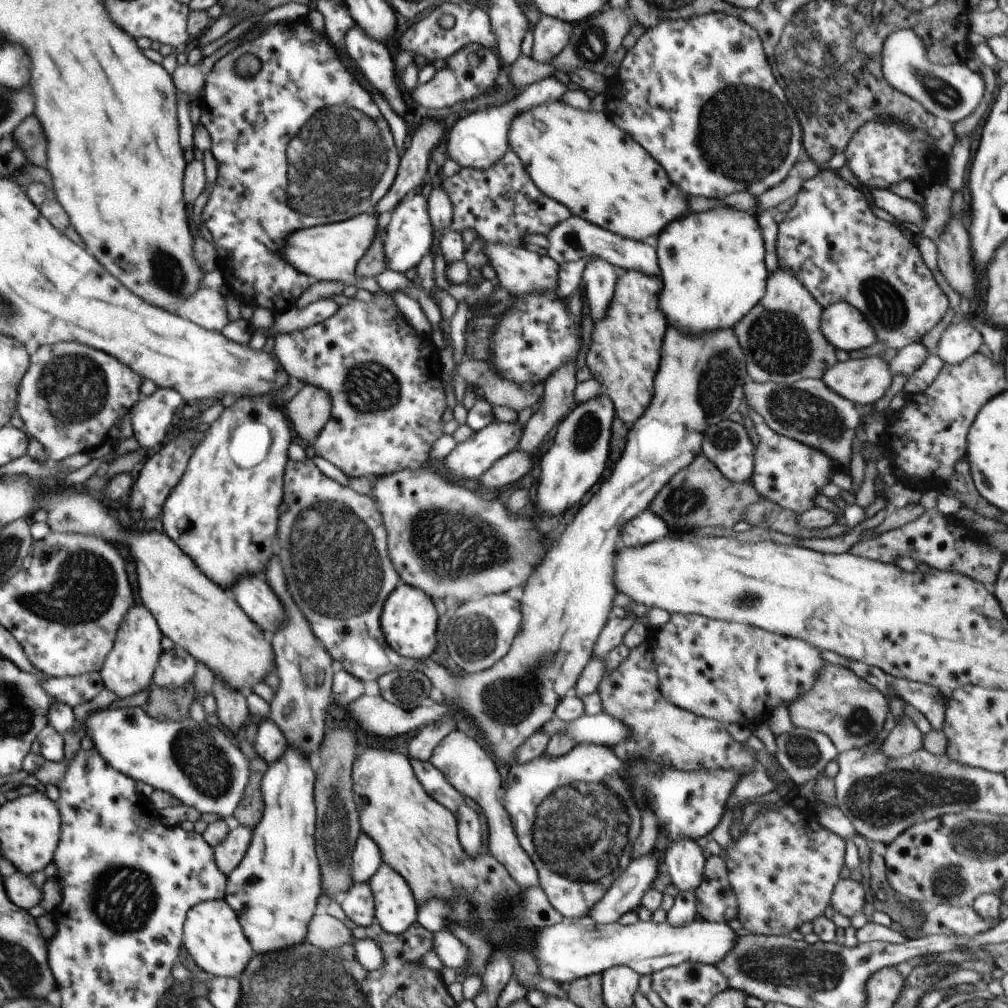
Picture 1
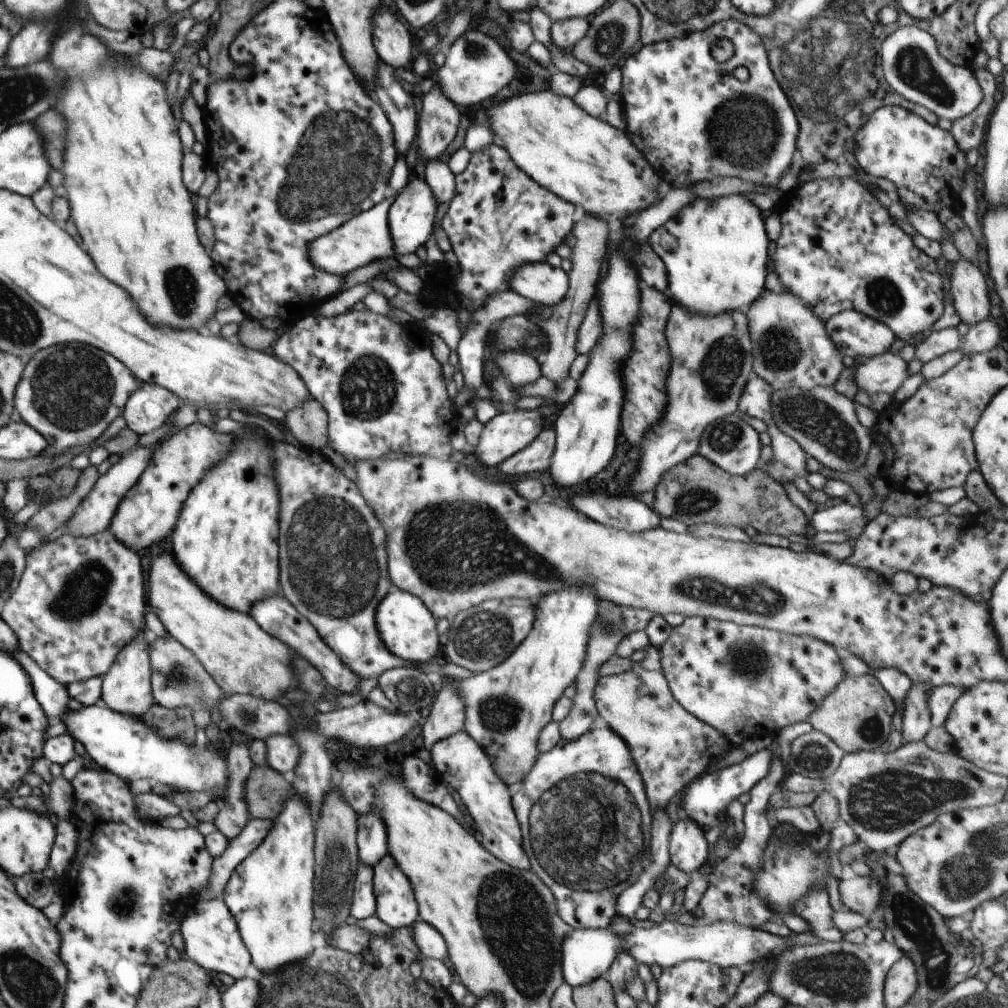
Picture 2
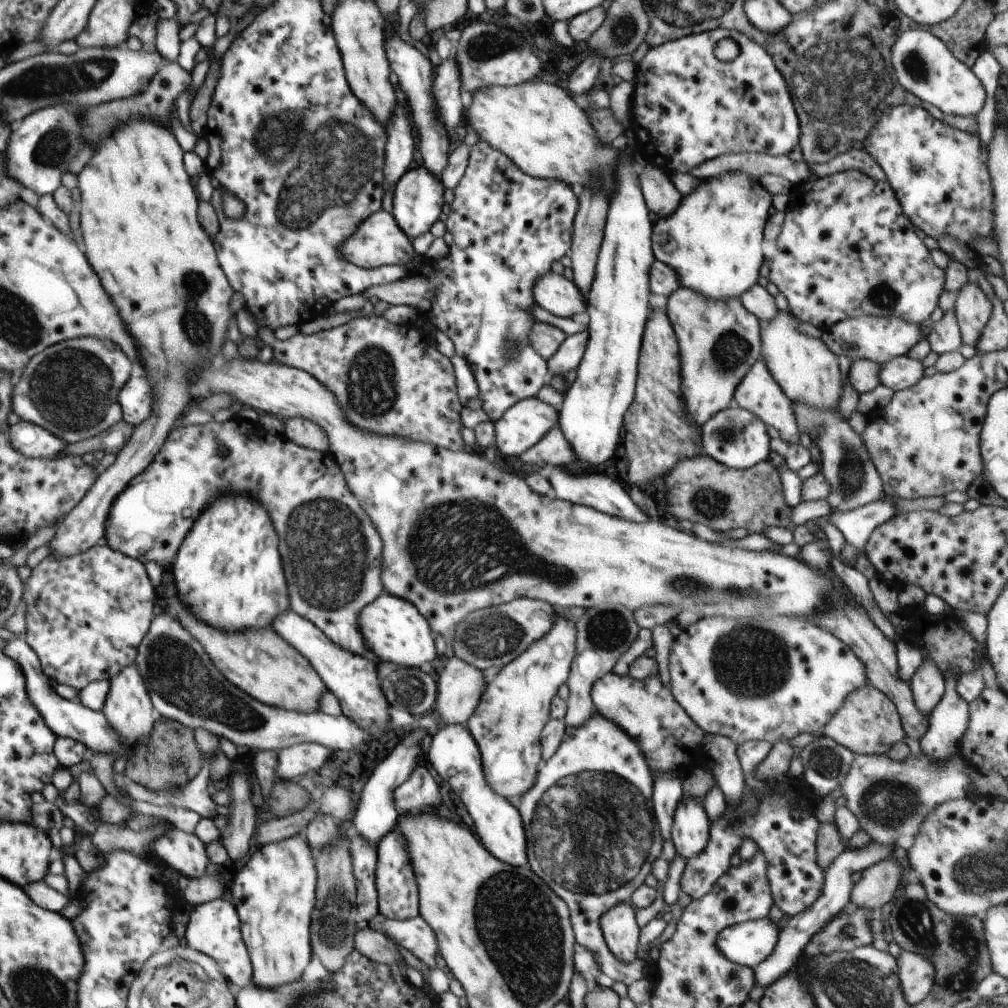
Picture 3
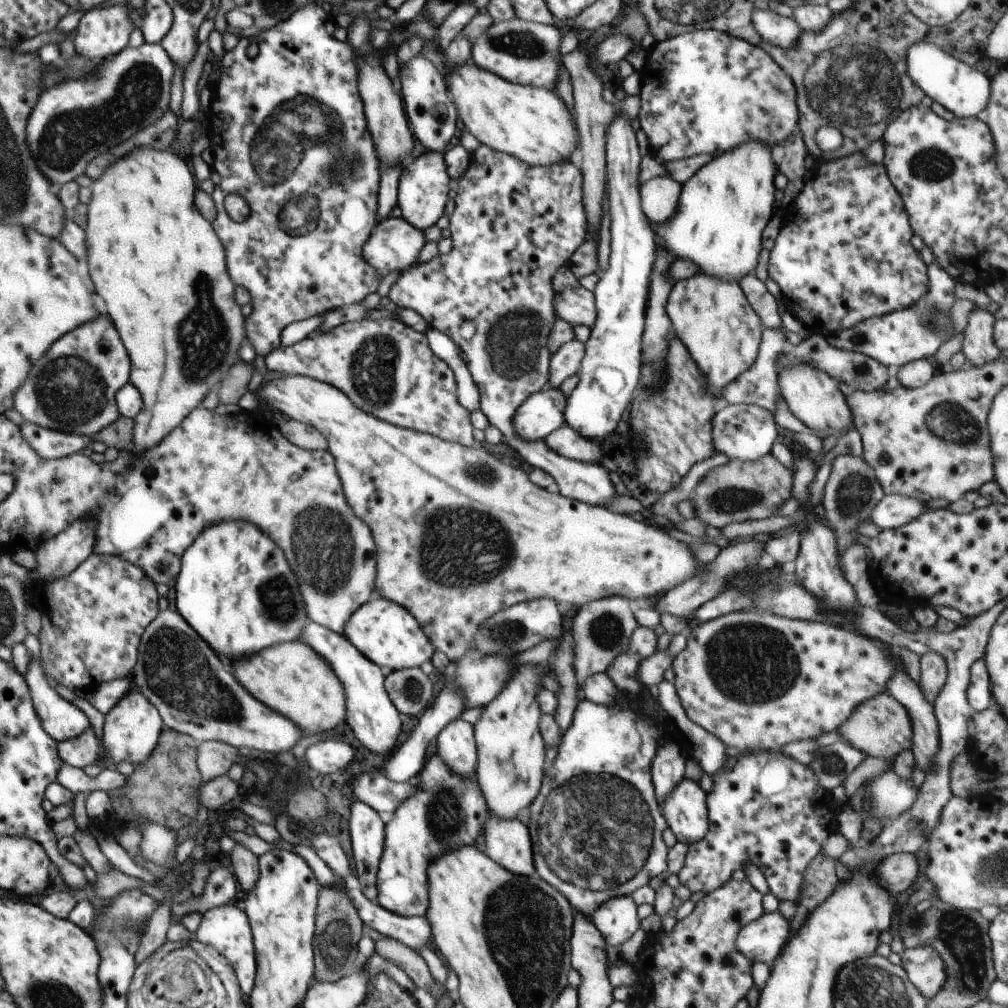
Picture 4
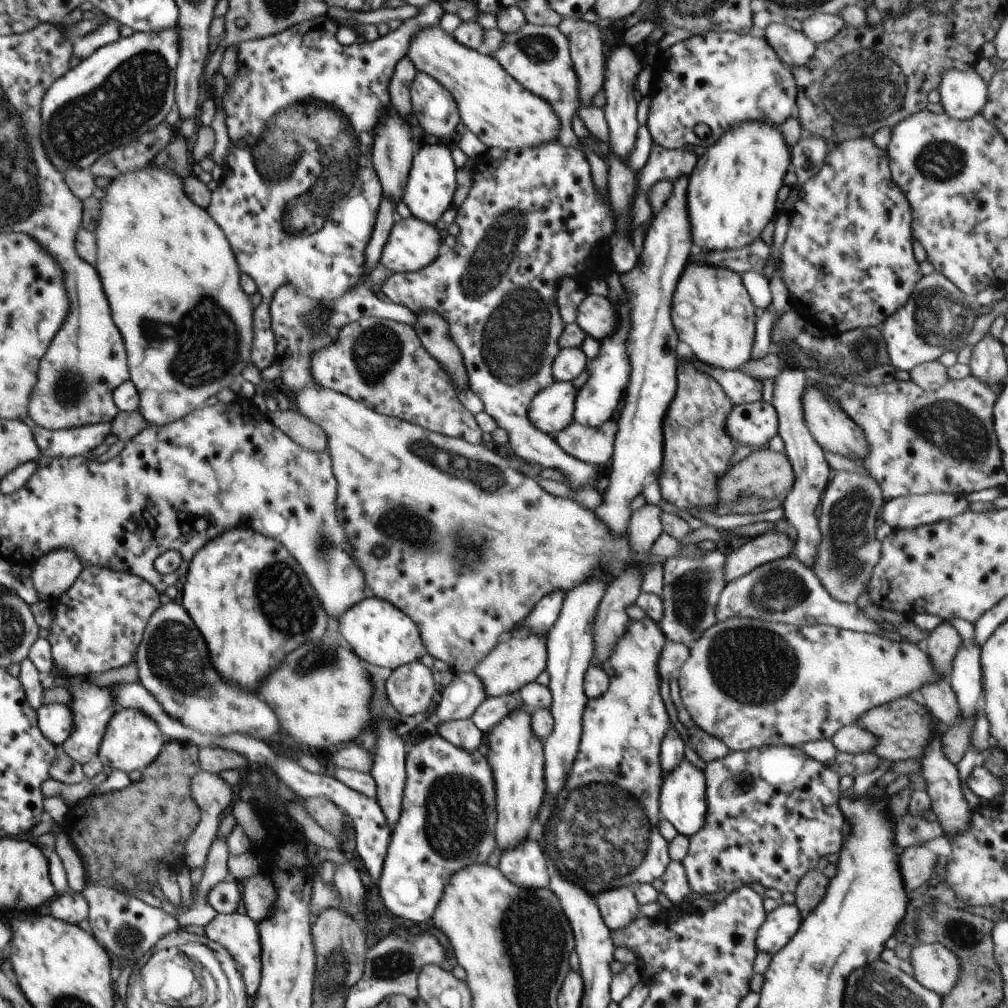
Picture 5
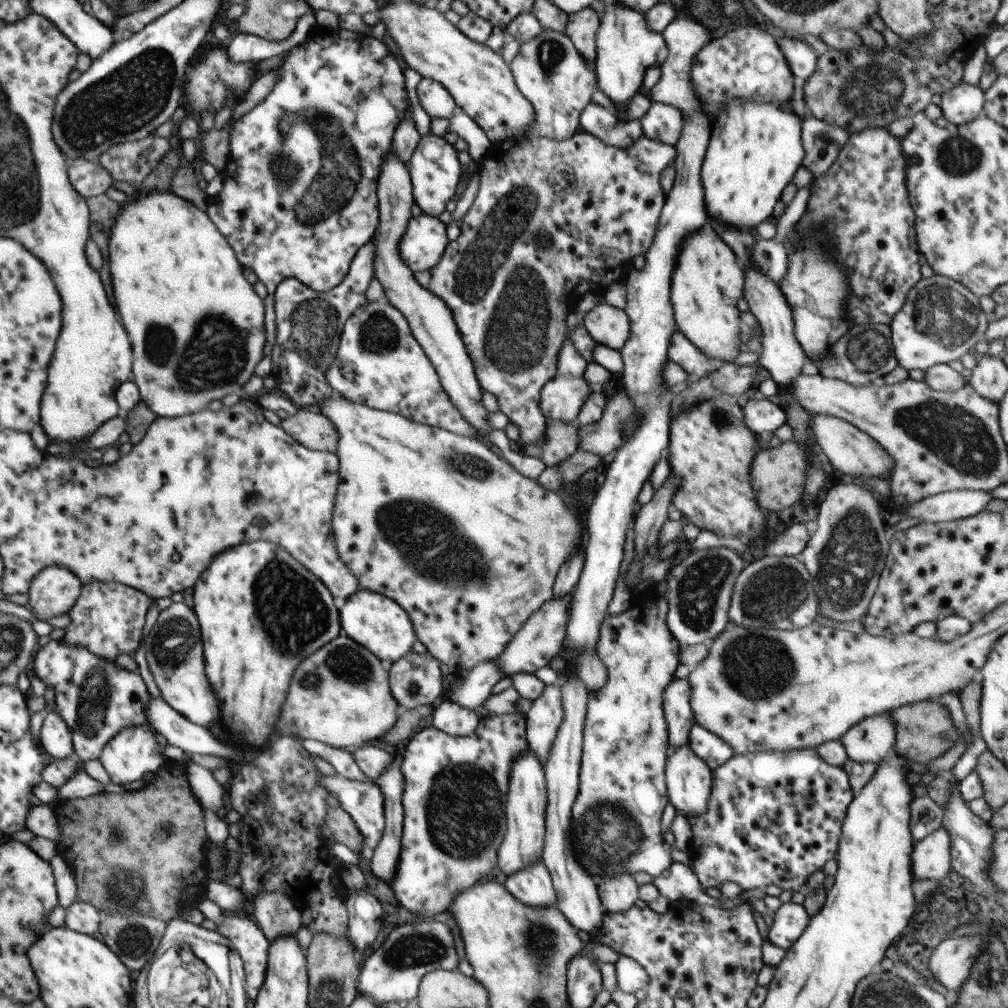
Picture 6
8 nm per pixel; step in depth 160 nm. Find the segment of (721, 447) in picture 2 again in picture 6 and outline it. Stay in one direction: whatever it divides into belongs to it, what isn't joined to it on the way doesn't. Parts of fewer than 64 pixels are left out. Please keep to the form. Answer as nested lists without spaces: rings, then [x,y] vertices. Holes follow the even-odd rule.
[[[758,394],[746,397],[742,402],[745,425],[756,436],[772,433],[787,422],[787,412],[765,396]]]

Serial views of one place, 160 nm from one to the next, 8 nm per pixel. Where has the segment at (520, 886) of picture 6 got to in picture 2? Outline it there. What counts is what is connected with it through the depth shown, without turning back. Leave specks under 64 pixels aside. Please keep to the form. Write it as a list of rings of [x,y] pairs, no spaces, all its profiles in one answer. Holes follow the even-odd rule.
[[[462,729],[440,739],[429,751],[433,767],[444,782],[456,790],[468,814],[472,816],[475,829],[482,834],[483,847],[511,867],[530,870],[531,864],[523,849],[521,826],[511,803],[512,789],[495,773],[484,749]]]

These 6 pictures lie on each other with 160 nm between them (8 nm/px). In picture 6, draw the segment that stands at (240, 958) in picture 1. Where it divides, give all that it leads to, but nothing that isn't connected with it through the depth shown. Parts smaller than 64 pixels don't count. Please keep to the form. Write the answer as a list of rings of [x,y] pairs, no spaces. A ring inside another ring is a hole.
[[[208,898],[198,901],[196,906],[200,910],[202,918],[213,920],[217,926],[216,930],[234,944],[234,949],[237,950],[237,953],[243,960],[247,995],[249,996],[251,1003],[254,1002],[259,995],[261,986],[266,980],[266,969],[271,942],[264,936],[262,929],[254,921],[238,915],[232,917],[225,916],[223,910]]]

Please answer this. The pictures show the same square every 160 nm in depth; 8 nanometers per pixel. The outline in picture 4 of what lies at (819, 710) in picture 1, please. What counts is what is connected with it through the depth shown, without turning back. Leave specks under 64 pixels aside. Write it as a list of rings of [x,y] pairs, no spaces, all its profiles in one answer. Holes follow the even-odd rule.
[[[887,692],[880,693],[859,704],[838,730],[848,744],[861,750],[866,756],[890,760],[903,750],[912,748],[913,724],[911,718],[906,707]]]

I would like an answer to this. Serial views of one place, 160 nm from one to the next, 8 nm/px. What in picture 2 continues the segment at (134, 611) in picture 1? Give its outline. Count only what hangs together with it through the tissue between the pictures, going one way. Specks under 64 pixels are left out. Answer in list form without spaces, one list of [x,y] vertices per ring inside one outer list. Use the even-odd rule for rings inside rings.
[[[141,632],[134,640],[131,640],[116,657],[110,670],[103,676],[102,700],[106,707],[120,714],[129,714],[141,718],[141,716],[154,704],[154,697],[151,687],[151,662],[149,659],[149,648],[151,647],[150,638],[152,635],[147,632]]]

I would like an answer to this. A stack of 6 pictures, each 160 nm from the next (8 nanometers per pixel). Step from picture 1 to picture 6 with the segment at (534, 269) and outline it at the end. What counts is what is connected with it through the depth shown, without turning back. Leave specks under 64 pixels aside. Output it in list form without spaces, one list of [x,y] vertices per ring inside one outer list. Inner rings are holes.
[[[605,301],[596,305],[590,312],[585,314],[584,324],[592,338],[597,343],[609,346],[620,351],[630,336],[631,326],[628,315],[624,309],[608,305]]]

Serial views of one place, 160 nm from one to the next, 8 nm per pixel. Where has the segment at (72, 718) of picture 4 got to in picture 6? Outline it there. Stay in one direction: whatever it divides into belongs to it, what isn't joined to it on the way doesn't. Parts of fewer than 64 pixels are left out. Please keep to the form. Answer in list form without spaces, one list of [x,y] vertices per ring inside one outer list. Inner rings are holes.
[[[53,710],[43,720],[39,744],[56,760],[75,758],[74,736],[64,718]]]

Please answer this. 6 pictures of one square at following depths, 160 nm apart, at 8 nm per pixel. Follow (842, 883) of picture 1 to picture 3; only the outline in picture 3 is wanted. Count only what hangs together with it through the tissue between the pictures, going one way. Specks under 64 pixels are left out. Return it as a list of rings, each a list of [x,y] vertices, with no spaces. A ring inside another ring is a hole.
[[[892,858],[881,860],[863,870],[864,876],[854,884],[851,902],[858,908],[879,911],[886,902],[894,899],[894,892],[902,880],[902,868]]]

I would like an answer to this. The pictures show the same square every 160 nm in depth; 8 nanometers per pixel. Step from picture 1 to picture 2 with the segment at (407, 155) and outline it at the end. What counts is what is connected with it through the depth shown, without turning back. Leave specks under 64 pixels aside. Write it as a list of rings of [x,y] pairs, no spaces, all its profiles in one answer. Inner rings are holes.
[[[432,83],[429,93],[422,98],[422,113],[417,124],[417,137],[423,162],[438,158],[456,134],[460,122],[458,108],[441,88]]]

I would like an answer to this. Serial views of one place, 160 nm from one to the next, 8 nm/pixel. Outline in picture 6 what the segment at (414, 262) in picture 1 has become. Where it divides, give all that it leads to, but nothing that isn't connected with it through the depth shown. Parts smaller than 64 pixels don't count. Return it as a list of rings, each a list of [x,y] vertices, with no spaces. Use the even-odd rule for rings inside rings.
[[[431,132],[421,136],[418,146],[411,156],[407,169],[411,176],[415,203],[422,212],[438,217],[446,210],[446,204],[456,196],[456,186],[462,174],[458,152],[444,137]]]

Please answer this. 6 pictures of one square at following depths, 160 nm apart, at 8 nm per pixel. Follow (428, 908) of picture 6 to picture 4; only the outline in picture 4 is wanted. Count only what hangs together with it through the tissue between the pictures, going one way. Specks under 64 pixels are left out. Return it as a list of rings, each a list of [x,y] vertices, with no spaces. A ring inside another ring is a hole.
[[[438,753],[425,762],[413,784],[416,792],[400,804],[392,820],[385,824],[376,902],[405,917],[424,917],[429,907],[429,864],[448,851],[476,844],[489,816],[489,808],[477,774],[472,773],[471,777],[456,774]]]

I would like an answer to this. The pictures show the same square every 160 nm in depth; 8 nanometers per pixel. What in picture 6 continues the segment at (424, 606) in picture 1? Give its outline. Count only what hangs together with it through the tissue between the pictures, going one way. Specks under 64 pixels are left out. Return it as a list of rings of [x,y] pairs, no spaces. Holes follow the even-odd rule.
[[[370,589],[357,590],[346,599],[344,606],[340,606],[338,612],[344,632],[353,641],[365,646],[380,660],[394,662],[413,650],[412,644],[417,638],[411,618],[403,607],[386,595]]]

